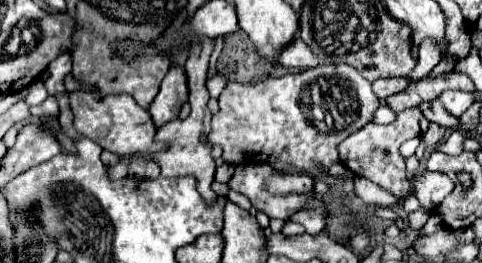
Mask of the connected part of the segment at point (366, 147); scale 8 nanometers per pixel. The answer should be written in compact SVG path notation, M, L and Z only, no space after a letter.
M407 108L407 110L399 112L395 122L391 122L387 126L377 126L377 124L363 126L359 132L351 134L349 138L345 138L339 144L341 162L347 164L347 168L351 172L355 172L361 178L375 182L379 188L391 192L395 198L405 198L409 188L411 188L411 182L405 176L405 158L399 154L399 146L405 140L421 134L421 130L419 130L419 118L421 116L423 114L419 108Z

